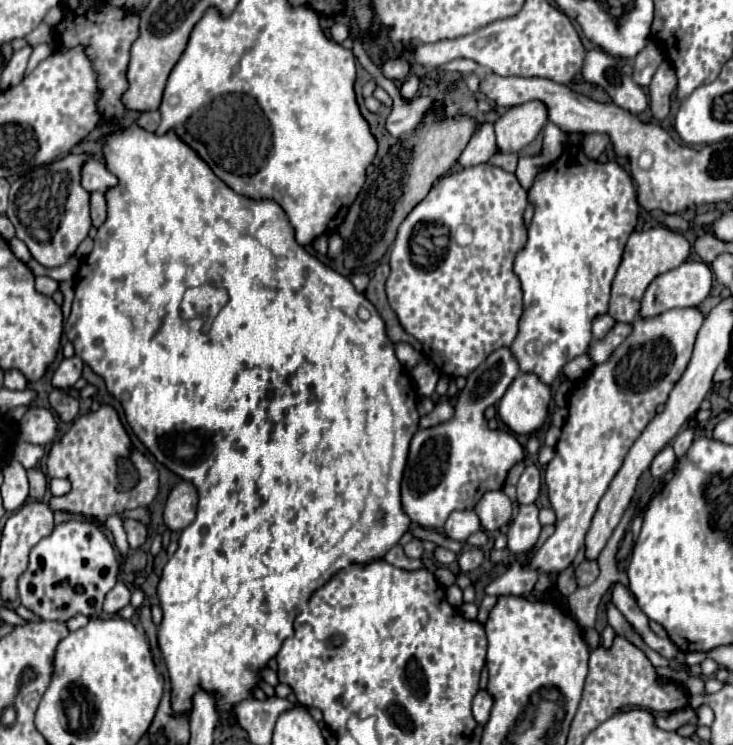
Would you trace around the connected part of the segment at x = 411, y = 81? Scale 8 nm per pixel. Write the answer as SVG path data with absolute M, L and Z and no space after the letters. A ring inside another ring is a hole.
M410 75L410 77L402 83L402 87L398 89L398 93L400 93L402 99L412 99L412 97L418 95L418 87L420 87L420 79L418 79L416 75Z

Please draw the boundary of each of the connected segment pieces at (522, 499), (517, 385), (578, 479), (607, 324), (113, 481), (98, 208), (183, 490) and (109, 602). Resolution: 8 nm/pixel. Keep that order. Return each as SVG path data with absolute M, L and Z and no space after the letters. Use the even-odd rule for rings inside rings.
M528 465L526 471L522 473L516 489L518 489L518 503L520 505L528 505L534 503L538 499L538 493L541 488L541 473L536 469L536 465Z
M520 373L497 405L497 414L511 432L530 435L548 419L552 393L534 373Z
M670 309L650 319L636 319L632 323L634 331L612 353L612 357L606 363L596 365L596 369L584 381L580 381L580 385L574 389L570 397L570 415L556 443L556 455L546 469L548 495L556 511L556 531L544 541L542 547L538 547L538 551L528 559L528 563L522 569L534 569L534 571L544 571L548 575L552 573L558 575L574 561L576 553L584 545L584 535L590 527L596 507L602 495L606 493L610 481L622 467L626 453L630 451L632 443L640 437L640 433L646 429L646 425L652 421L652 417L656 415L656 407L668 401L668 395L674 389L674 383L682 377L684 369L688 367L696 333L702 321L704 321L704 315L698 309Z
M608 315L596 317L596 319L594 319L594 325L592 325L592 335L594 335L594 339L602 339L602 337L614 327L614 323L616 323L616 321L612 321L612 317L608 317Z
M110 405L96 413L78 417L60 441L54 441L46 457L48 477L68 479L72 489L66 495L48 501L52 511L68 511L94 517L104 523L110 515L122 515L128 509L148 505L158 495L158 471L140 455L134 455L132 441Z
M92 191L90 193L90 215L92 215L92 225L100 227L106 219L106 199L102 191Z
M180 481L168 495L164 507L164 523L170 531L182 531L196 517L198 491L190 481Z
M118 581L118 583L114 585L114 589L110 589L110 591L106 593L104 613L114 615L114 613L118 613L122 607L126 607L128 603L130 603L130 589L128 589L122 581Z

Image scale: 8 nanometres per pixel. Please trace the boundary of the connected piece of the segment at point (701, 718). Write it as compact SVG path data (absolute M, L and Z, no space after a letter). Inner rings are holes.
M702 705L697 709L697 726L710 727L714 721L714 713L707 705Z

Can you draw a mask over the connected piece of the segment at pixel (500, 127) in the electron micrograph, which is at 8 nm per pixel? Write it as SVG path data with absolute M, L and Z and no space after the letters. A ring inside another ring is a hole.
M528 101L512 107L496 123L496 143L502 153L518 153L548 123L548 109L542 101Z

